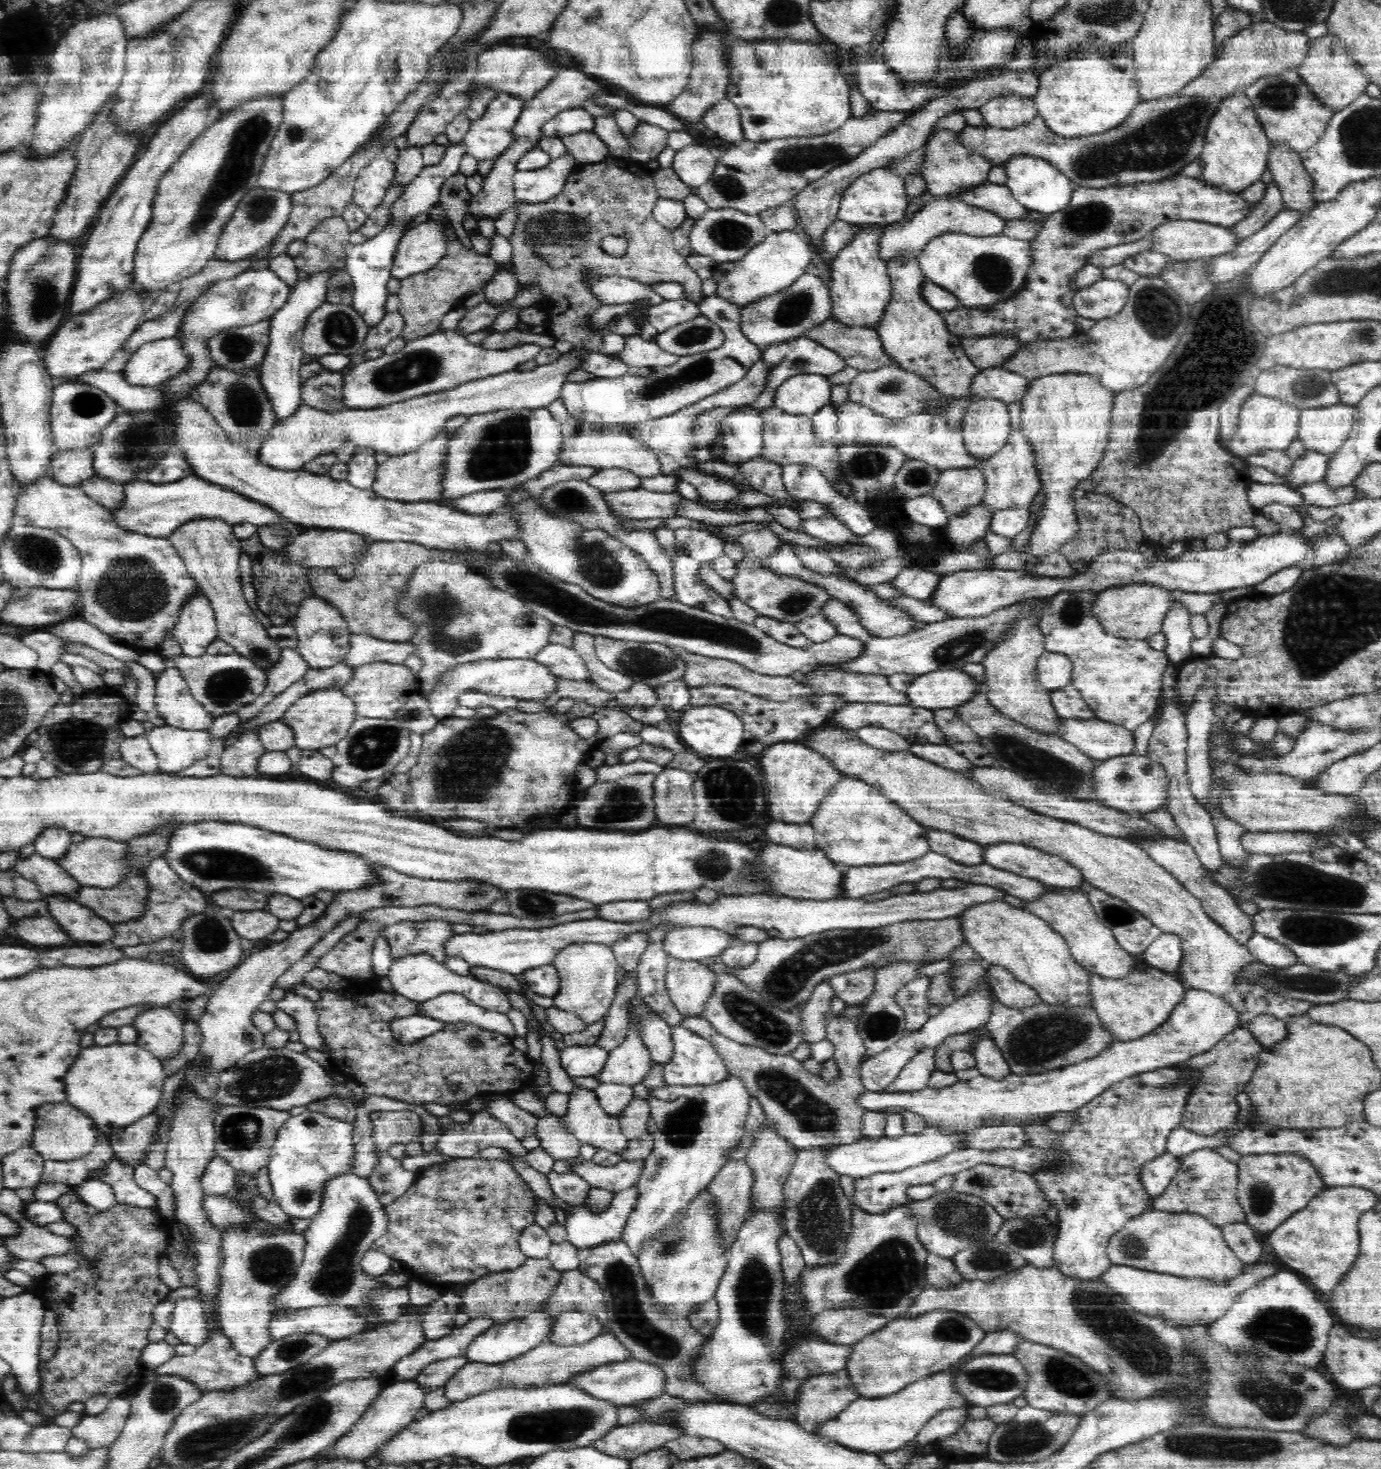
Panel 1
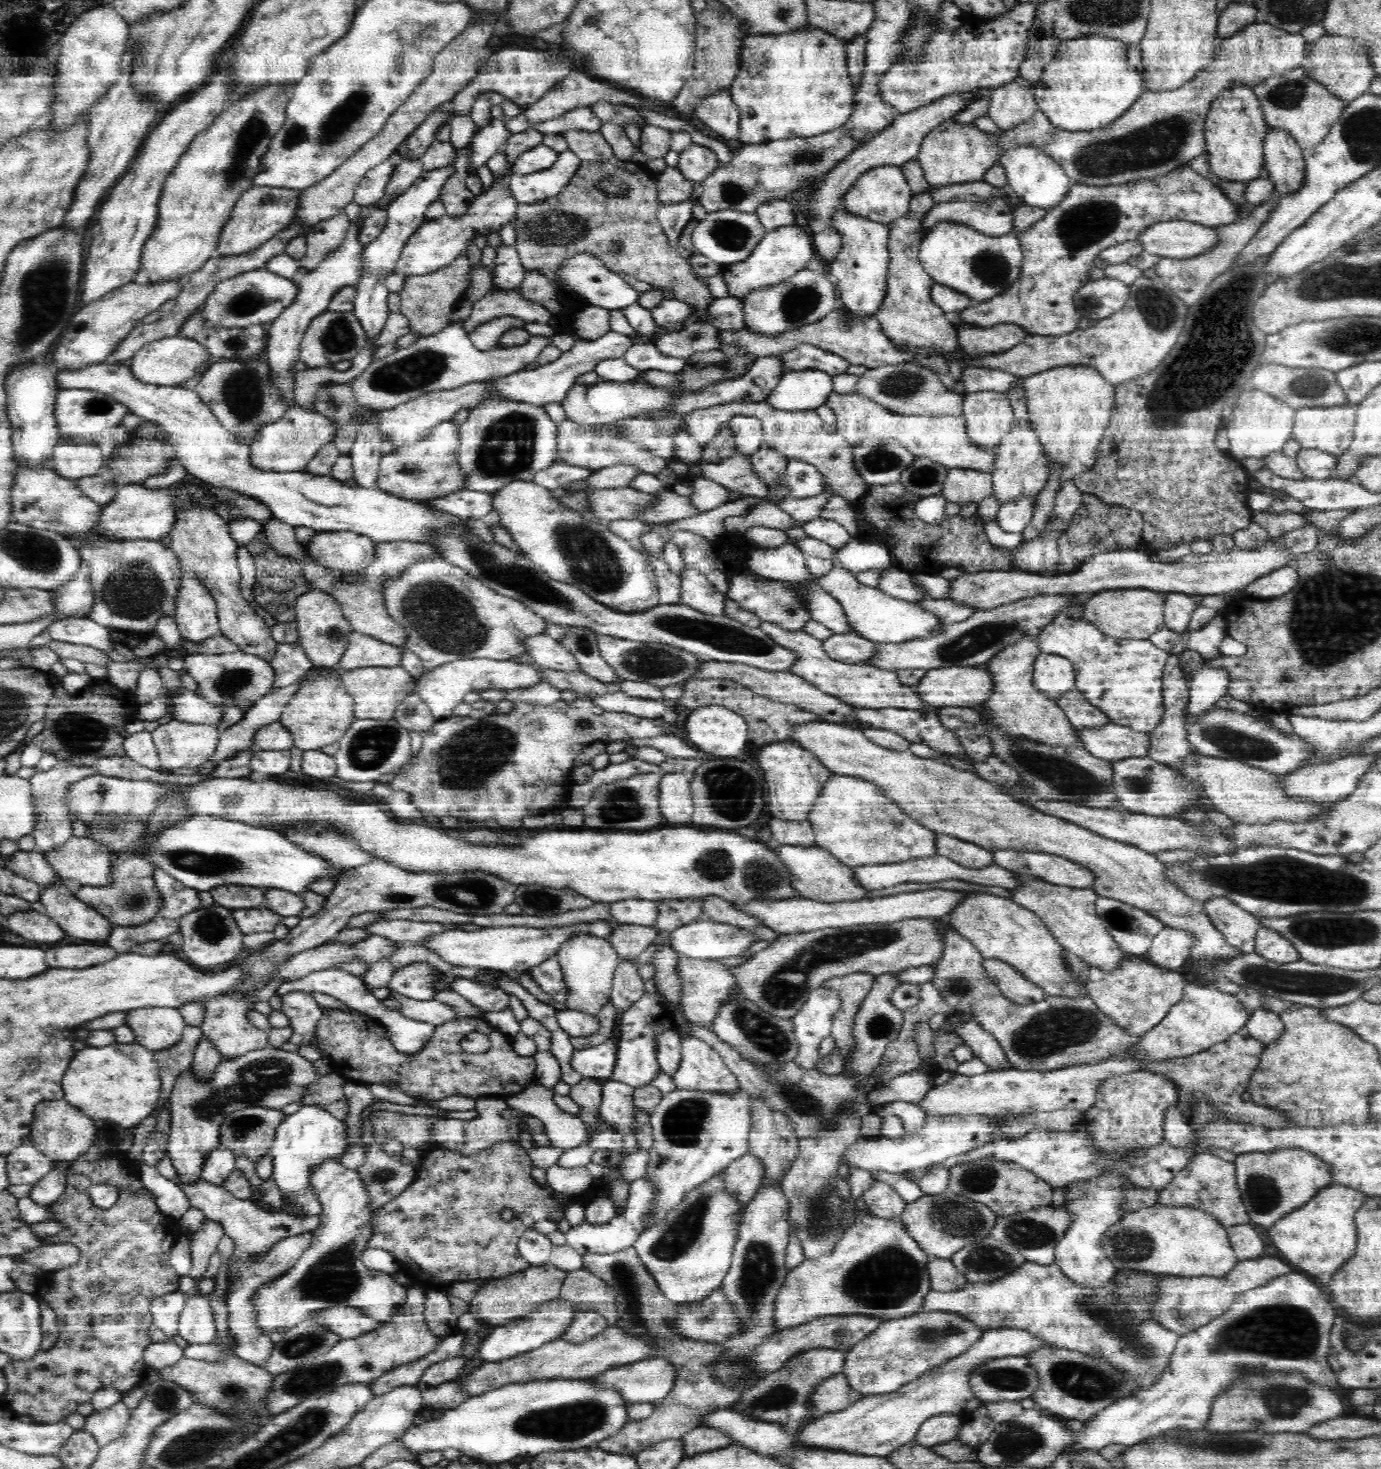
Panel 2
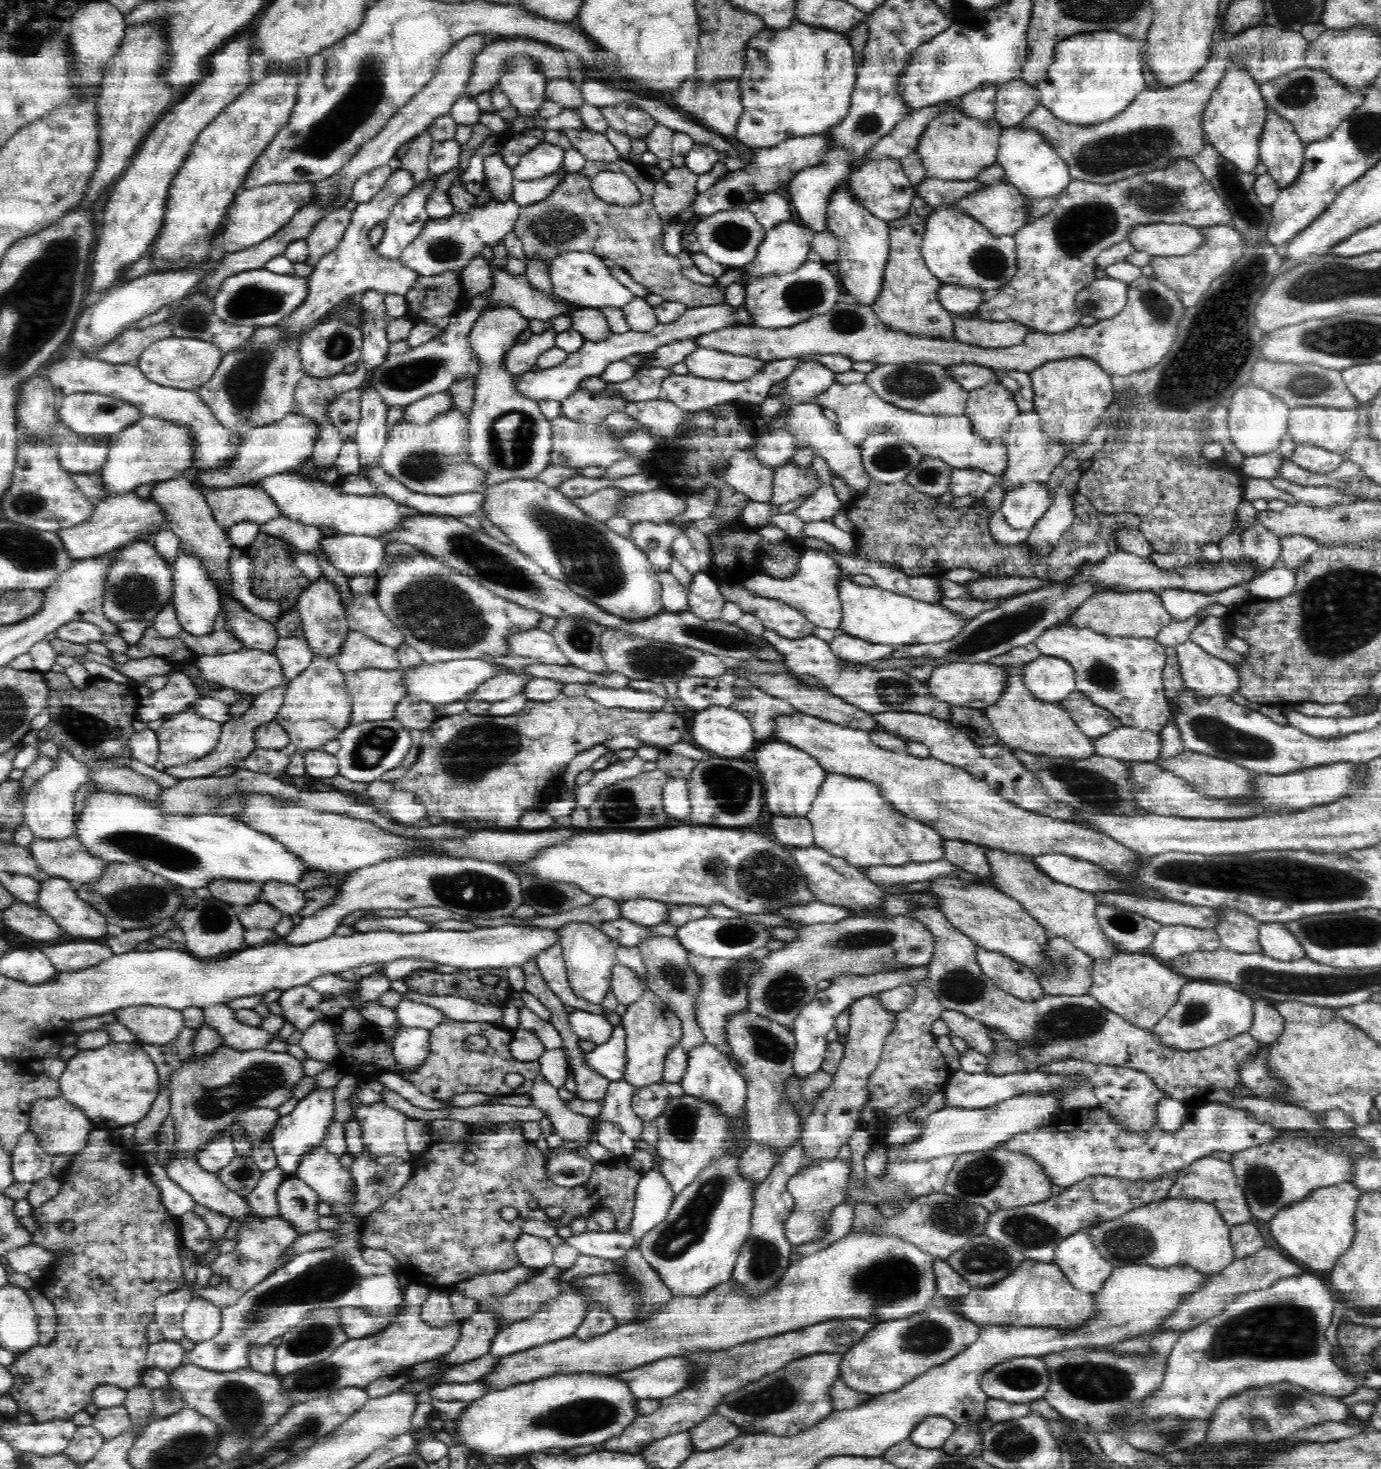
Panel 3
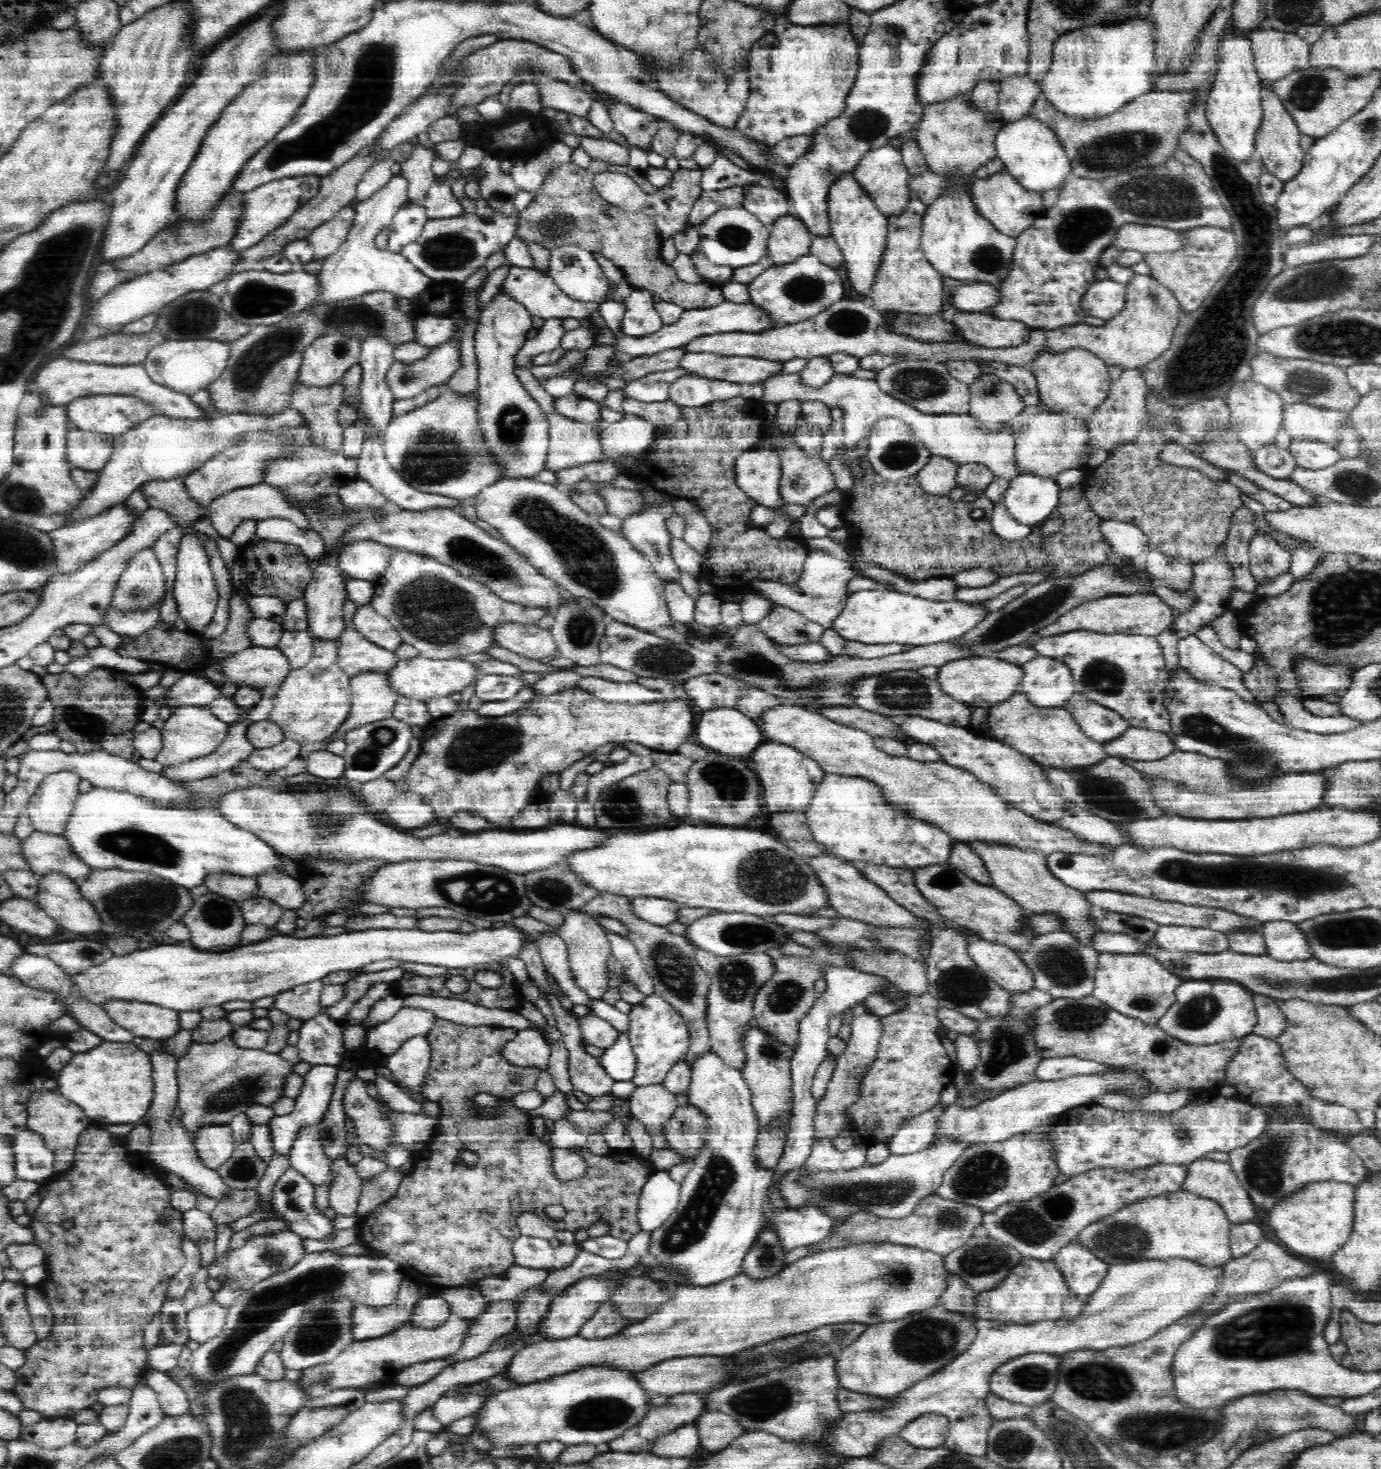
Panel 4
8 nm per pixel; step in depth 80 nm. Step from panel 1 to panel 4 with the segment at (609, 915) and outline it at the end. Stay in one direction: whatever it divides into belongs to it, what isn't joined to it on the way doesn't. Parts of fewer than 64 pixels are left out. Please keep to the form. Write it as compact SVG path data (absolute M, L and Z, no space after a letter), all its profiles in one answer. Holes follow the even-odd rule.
M650 896L631 898L632 912L638 918L660 926L672 924L677 919L680 906L678 902L667 898Z

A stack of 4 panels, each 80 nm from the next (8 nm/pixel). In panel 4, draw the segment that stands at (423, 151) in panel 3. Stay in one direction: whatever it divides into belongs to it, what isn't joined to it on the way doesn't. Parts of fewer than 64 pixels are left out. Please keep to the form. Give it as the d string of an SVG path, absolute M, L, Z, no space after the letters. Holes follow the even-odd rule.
M414 143L409 158L401 163L401 173L408 186L407 204L418 204L427 198L428 190L435 184L437 177L433 171L434 153L420 143Z

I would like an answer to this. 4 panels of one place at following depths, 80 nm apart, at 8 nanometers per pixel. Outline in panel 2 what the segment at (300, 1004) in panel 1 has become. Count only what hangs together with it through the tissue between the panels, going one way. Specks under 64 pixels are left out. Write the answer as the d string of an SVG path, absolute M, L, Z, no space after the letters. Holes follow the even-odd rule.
M294 990L282 996L282 1008L290 1020L294 1033L304 1037L303 1045L311 1046L317 1040L317 1028L323 1018L323 1008L318 1006L312 994Z

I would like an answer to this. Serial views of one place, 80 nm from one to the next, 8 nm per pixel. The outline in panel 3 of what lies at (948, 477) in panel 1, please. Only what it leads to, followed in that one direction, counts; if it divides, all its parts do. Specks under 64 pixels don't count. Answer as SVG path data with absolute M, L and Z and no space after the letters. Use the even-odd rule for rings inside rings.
M953 468L949 492L952 496L974 496L982 500L986 492L998 482L998 476L979 468Z

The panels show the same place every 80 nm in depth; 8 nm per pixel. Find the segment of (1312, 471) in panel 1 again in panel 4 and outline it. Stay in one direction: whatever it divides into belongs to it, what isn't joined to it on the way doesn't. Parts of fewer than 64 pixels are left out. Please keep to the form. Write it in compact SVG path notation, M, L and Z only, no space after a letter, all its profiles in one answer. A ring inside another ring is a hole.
M1294 438L1289 451L1298 467L1312 470L1332 466L1341 459L1336 449L1315 439Z

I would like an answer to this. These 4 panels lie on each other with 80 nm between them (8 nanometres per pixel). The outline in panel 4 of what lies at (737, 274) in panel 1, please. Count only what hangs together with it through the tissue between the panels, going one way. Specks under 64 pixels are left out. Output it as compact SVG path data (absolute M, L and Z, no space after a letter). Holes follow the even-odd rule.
M791 212L781 215L770 226L771 236L767 240L767 258L771 266L792 262L794 258L808 254L815 237L807 226Z

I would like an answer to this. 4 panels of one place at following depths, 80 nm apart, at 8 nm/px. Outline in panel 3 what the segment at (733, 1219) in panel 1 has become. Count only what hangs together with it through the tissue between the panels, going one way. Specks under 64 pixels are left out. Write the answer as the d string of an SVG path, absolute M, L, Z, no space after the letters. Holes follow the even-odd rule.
M753 1143L744 1150L739 1158L739 1170L742 1171L743 1178L761 1183L770 1174L778 1158L775 1158L775 1154L768 1147Z

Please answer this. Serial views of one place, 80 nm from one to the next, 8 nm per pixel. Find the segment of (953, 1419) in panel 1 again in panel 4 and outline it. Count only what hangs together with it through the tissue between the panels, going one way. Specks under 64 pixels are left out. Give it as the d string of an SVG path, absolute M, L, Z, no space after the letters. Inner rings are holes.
M924 1414L912 1422L908 1422L900 1438L908 1441L911 1445L935 1449L944 1446L949 1433L950 1421L943 1414Z

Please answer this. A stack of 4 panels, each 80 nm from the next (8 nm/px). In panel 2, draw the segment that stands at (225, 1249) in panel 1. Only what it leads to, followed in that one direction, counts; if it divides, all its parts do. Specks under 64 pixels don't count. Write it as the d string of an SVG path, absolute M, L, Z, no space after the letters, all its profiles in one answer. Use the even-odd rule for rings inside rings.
M304 1232L298 1236L279 1240L265 1253L260 1253L257 1257L246 1259L243 1263L240 1261L237 1264L243 1271L240 1273L240 1276L236 1276L232 1280L232 1288L229 1289L229 1293L227 1294L225 1307L229 1314L229 1329L232 1329L232 1333L236 1337L236 1353L238 1354L238 1358L247 1360L258 1367L265 1368L265 1360L271 1353L274 1341L269 1336L261 1334L255 1328L255 1322L253 1322L253 1306L251 1306L249 1298L262 1284L266 1284L270 1280L284 1275L284 1272L288 1271L293 1266L293 1263L300 1258L306 1247L311 1245L312 1237L311 1232Z

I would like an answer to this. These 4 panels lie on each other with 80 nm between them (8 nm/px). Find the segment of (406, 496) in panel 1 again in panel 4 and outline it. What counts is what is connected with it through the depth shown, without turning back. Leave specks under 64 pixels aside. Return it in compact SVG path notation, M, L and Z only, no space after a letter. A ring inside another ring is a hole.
M445 389L440 396L424 406L405 414L394 416L383 436L386 460L402 475L402 478L422 492L443 494L452 498L474 498L485 486L500 480L504 463L497 462L483 450L483 440L477 427L477 392L468 396L459 396Z

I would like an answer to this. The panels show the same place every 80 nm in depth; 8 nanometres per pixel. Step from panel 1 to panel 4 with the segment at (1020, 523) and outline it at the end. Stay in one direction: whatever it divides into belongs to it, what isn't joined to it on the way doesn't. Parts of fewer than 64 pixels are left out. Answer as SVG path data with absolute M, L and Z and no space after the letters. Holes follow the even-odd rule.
M1018 474L1010 480L1002 501L1014 520L1033 527L1054 513L1059 496L1060 488L1053 479Z

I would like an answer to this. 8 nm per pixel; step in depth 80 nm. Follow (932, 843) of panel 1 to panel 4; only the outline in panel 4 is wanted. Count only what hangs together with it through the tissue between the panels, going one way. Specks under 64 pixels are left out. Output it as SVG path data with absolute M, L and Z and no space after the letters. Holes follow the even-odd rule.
M961 841L954 842L954 850L948 860L950 864L981 885L993 886L993 880L976 852L969 848L968 844Z

